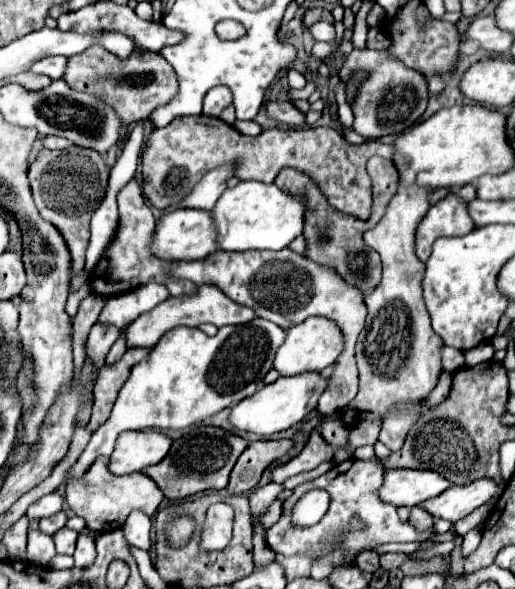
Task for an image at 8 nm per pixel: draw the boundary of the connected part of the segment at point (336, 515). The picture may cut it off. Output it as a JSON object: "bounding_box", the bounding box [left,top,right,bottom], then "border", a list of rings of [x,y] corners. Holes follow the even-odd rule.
{"bounding_box":[266,458,424,566],"border":[[[376,458],[370,460],[346,460],[342,464],[336,464],[330,472],[326,472],[324,476],[306,482],[298,488],[294,488],[292,496],[288,500],[284,500],[284,510],[282,510],[282,518],[270,526],[266,530],[266,542],[268,546],[282,556],[294,556],[294,554],[302,554],[308,548],[323,548],[325,543],[339,541],[339,545],[334,550],[341,550],[345,553],[346,558],[342,566],[350,566],[358,554],[363,551],[370,551],[378,544],[384,542],[422,542],[424,538],[418,538],[418,530],[414,530],[414,526],[410,526],[410,522],[402,522],[396,514],[396,508],[382,502],[376,494],[378,494],[378,486],[382,486],[382,474],[384,470],[376,464]],[[314,486],[322,486],[328,494],[330,494],[330,506],[327,513],[323,516],[319,523],[313,526],[294,526],[291,522],[291,507],[306,492],[312,490]],[[352,514],[360,514],[360,518],[364,520],[365,528],[363,530],[353,530],[350,523]]]}

